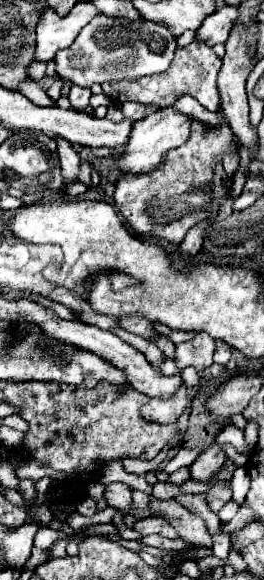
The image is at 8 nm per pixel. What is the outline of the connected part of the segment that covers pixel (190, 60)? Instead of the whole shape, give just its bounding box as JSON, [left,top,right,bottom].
[104,41,220,111]

